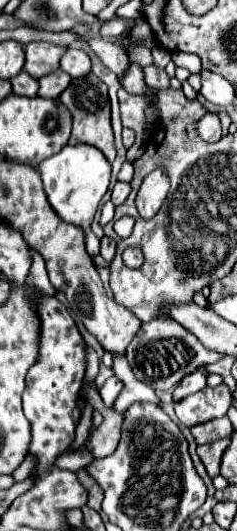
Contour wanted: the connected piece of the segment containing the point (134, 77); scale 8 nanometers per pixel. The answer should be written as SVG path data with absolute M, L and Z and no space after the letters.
M129 59L129 69L123 73L123 77L121 77L119 81L121 81L123 89L125 89L125 91L129 91L129 93L147 93L149 97L153 97L153 95L157 93L157 91L151 91L151 89L145 85L141 65L133 63L131 59Z

